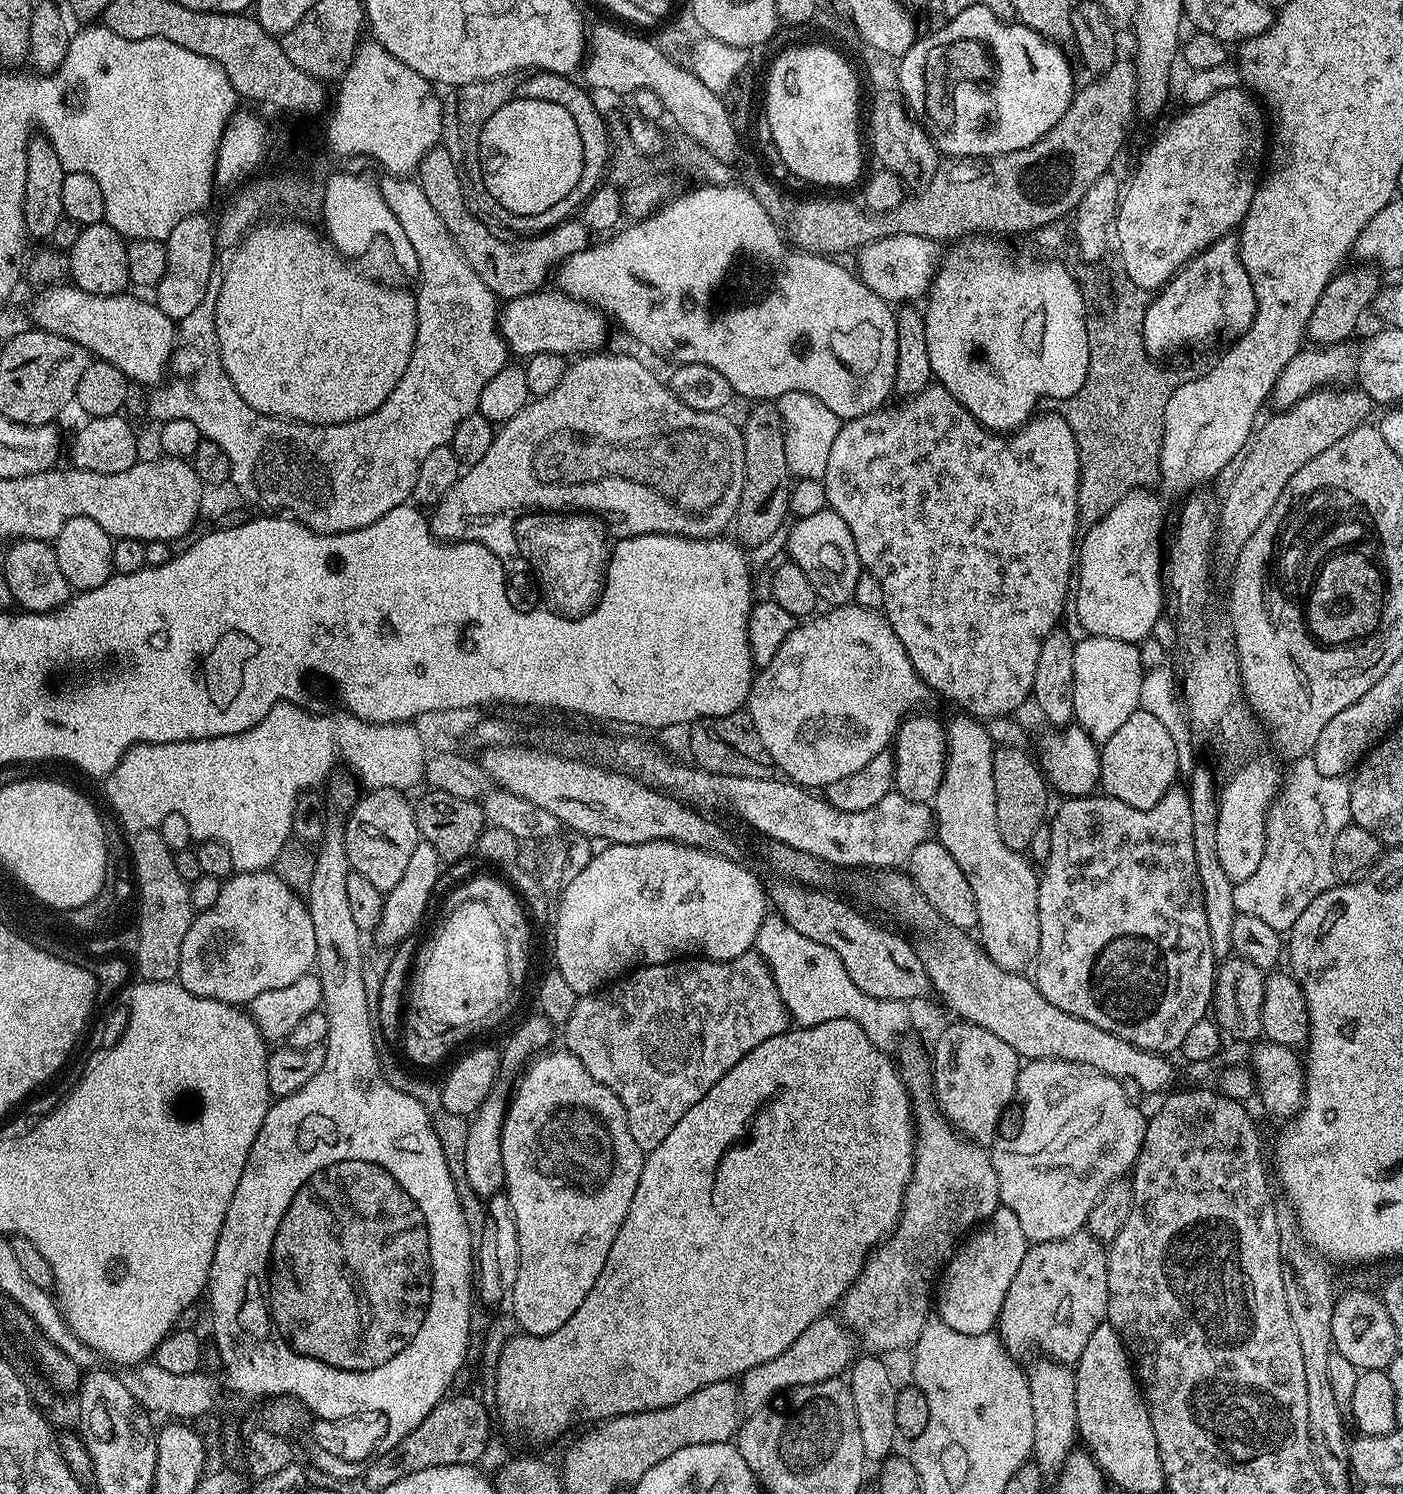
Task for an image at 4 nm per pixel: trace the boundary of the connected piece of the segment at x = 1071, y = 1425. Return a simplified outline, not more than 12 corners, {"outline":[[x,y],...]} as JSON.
{"outline":[[1040,1358],[1026,1372],[1031,1459],[1060,1475],[1078,1442],[1076,1374]]}

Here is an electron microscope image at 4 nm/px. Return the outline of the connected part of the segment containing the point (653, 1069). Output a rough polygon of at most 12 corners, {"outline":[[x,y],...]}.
{"outline":[[645,964],[579,997],[563,1047],[647,1154],[789,1031],[772,971]]}

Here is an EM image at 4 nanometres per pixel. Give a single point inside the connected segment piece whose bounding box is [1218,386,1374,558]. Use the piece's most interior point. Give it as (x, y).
(1288, 440)

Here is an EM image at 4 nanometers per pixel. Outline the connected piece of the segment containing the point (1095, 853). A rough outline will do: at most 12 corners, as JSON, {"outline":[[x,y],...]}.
{"outline":[[1192,798],[1050,820],[1034,983],[1179,1053],[1218,958]]}

